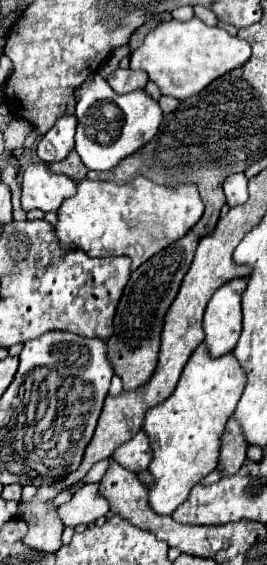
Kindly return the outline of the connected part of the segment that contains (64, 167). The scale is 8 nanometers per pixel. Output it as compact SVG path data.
M70 152L70 156L66 160L62 160L60 164L50 164L50 170L56 172L56 174L68 176L74 182L80 182L80 180L98 180L98 172L90 172L82 164L82 160L78 160L76 152Z

